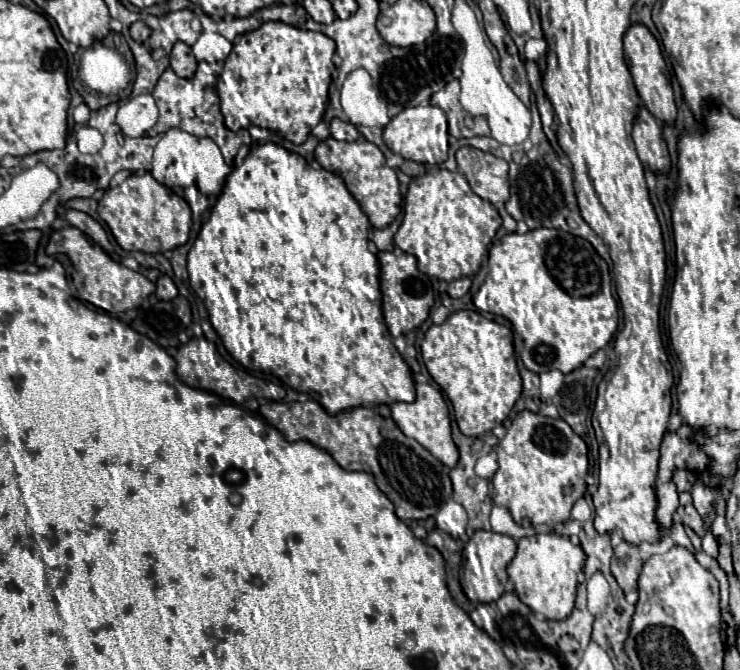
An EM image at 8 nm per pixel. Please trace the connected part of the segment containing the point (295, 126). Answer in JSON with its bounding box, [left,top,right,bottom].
[218,22,336,144]

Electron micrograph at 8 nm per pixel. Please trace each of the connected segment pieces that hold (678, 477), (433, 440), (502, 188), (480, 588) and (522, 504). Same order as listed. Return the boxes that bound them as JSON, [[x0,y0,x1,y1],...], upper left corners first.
[[672,470,698,492],[390,384,458,468],[456,146,508,204],[461,530,516,603],[492,410,588,526]]

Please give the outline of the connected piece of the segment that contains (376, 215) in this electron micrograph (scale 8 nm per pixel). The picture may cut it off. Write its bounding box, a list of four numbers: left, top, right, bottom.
[316,136,402,228]

